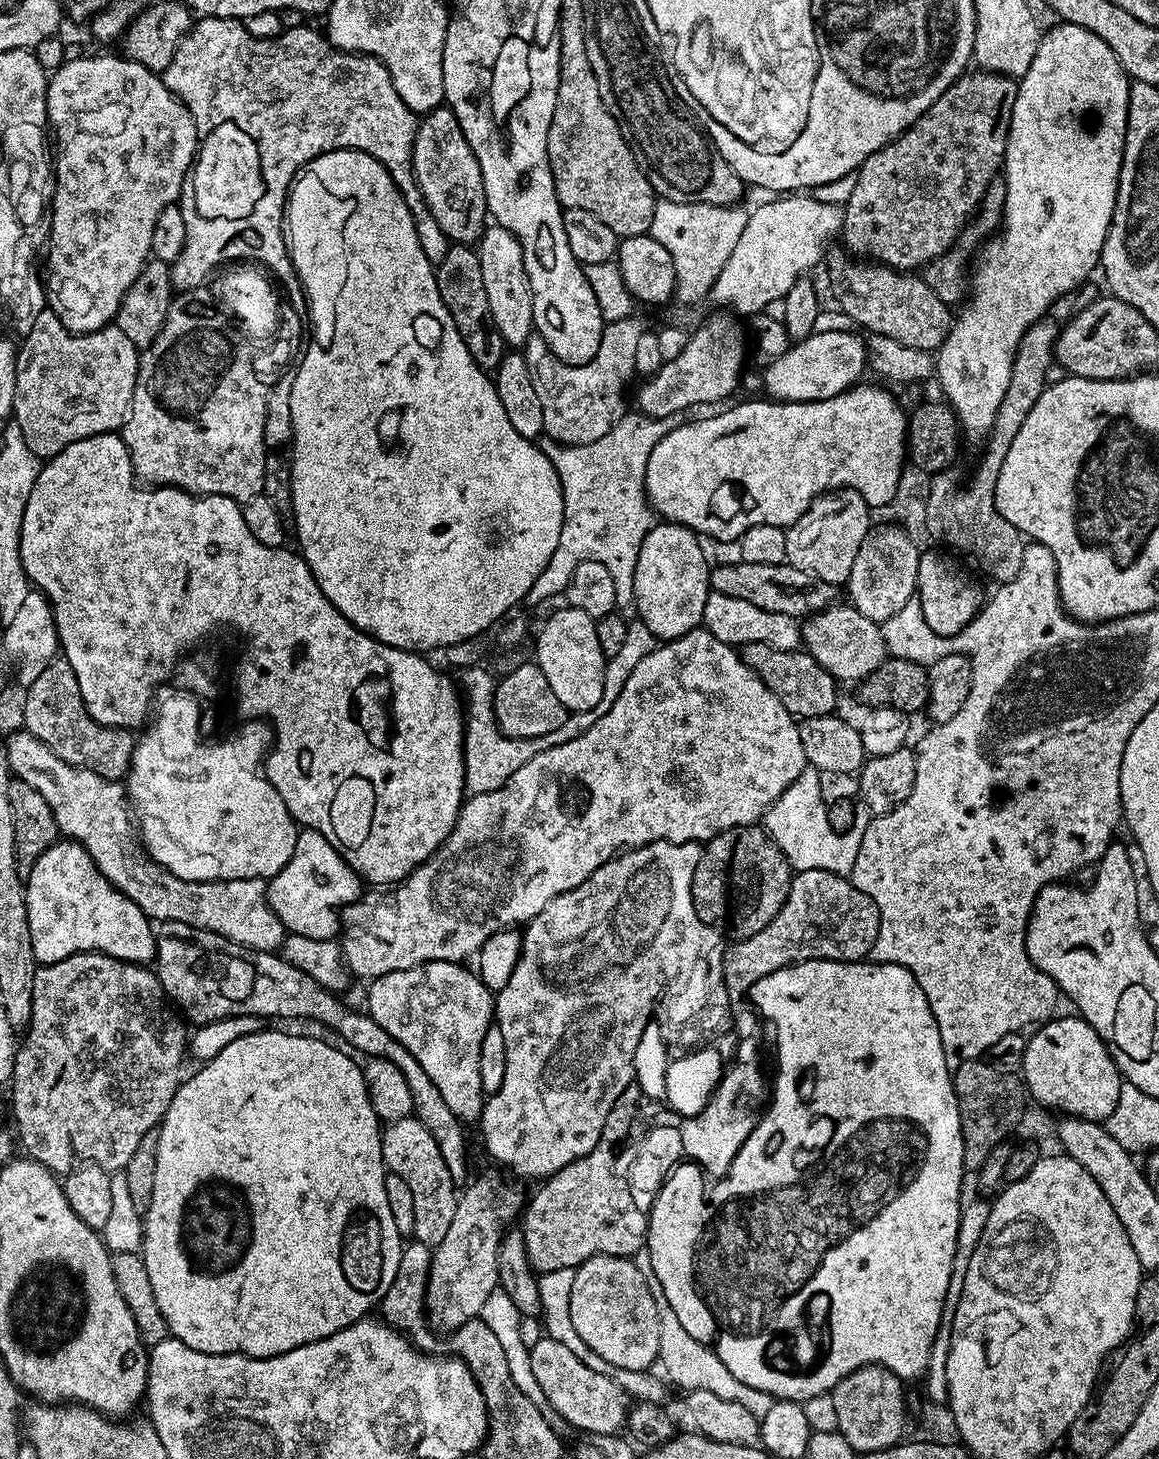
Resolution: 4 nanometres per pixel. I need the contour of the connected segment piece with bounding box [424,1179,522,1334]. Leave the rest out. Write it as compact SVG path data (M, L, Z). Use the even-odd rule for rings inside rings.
M473 1179L471 1183L467 1185L469 1186L465 1192L461 1191L459 1193L457 1199L457 1210L454 1211L454 1219L451 1220L450 1230L446 1233L446 1238L442 1240L442 1242L438 1242L438 1244L434 1247L434 1251L432 1254L432 1265L428 1267L428 1278L426 1281L426 1287L424 1289L424 1306L426 1309L426 1320L429 1325L432 1324L436 1328L441 1328L444 1331L444 1334L451 1334L456 1331L457 1328L461 1328L463 1324L467 1320L475 1320L479 1317L480 1311L482 1310L482 1306L486 1306L486 1298L490 1298L490 1294L494 1291L500 1282L498 1278L498 1246L500 1245L500 1241L502 1239L502 1231L500 1232L500 1227L503 1226L504 1220L508 1220L512 1215L517 1212L521 1207L522 1200L520 1202L520 1196L516 1192L511 1192L508 1188L503 1188L502 1185L499 1184L496 1180L476 1180Z

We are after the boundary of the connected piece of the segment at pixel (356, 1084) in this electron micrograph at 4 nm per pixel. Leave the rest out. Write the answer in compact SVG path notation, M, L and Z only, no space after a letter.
M248 1032L240 1034L236 1041L230 1042L228 1046L213 1060L208 1061L201 1067L201 1072L193 1080L185 1079L176 1093L172 1096L172 1101L168 1107L168 1112L158 1125L160 1137L158 1138L158 1166L154 1174L154 1194L150 1198L150 1206L147 1212L143 1213L144 1221L144 1247L142 1255L146 1264L146 1274L149 1275L150 1287L154 1290L154 1298L158 1302L158 1310L162 1312L162 1318L168 1323L168 1331L173 1337L186 1346L190 1346L199 1352L214 1354L215 1356L230 1356L239 1354L241 1356L281 1356L298 1346L306 1346L310 1342L318 1342L346 1326L350 1326L355 1320L363 1320L369 1315L368 1311L373 1311L372 1296L360 1296L354 1291L354 1286L350 1282L344 1281L344 1276L340 1273L342 1262L340 1261L340 1243L344 1227L348 1221L348 1212L356 1208L356 1204L368 1204L380 1216L380 1228L384 1228L384 1248L401 1248L402 1237L398 1234L398 1226L394 1226L394 1218L390 1214L390 1205L386 1203L386 1190L384 1189L384 1178L386 1167L382 1152L382 1121L376 1116L374 1108L371 1106L368 1097L367 1084L364 1081L363 1067L355 1064L347 1051L339 1052L332 1044L327 1044L324 1040L315 1040L312 1036L291 1036L288 1032Z

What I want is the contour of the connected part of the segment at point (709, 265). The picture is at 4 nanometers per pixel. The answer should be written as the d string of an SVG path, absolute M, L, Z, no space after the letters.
M663 198L657 199L650 235L666 246L677 272L675 299L684 304L696 304L707 297L727 259L734 251L742 230L746 228L747 211L740 206L687 204Z

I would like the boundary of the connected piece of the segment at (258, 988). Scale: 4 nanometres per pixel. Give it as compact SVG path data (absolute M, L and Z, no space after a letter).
M165 920L159 925L156 932L154 971L157 978L160 979L160 985L164 988L164 995L189 1021L193 1020L193 1025L212 1023L218 1019L226 1019L228 1016L239 1018L277 1016L280 1020L317 1020L318 1023L333 1028L349 1044L349 1046L347 1045L349 1049L357 1048L358 1051L365 1052L364 1056L368 1058L388 1059L398 1066L398 1069L405 1075L406 1083L410 1088L410 1097L413 1099L414 1116L420 1120L422 1126L430 1132L431 1137L438 1144L439 1153L442 1154L442 1159L446 1162L450 1178L455 1182L469 1179L468 1140L464 1137L465 1125L450 1110L450 1106L446 1106L438 1086L434 1086L434 1082L430 1082L430 1074L426 1074L426 1070L422 1070L422 1066L418 1066L418 1058L414 1058L414 1054L410 1054L410 1050L406 1050L406 1046L402 1046L402 1042L390 1038L390 1034L386 1034L386 1030L382 1030L382 1026L378 1026L378 1022L374 1022L374 1018L369 1016L367 1011L355 1012L354 1009L347 1008L340 1001L343 999L337 993L328 992L322 986L318 986L318 982L314 982L314 978L310 978L310 974L302 974L302 970L298 970L298 966L290 966L290 962L286 962L283 955L276 952L259 952L253 948L243 948L240 944L230 942L205 928L195 928L186 922Z

